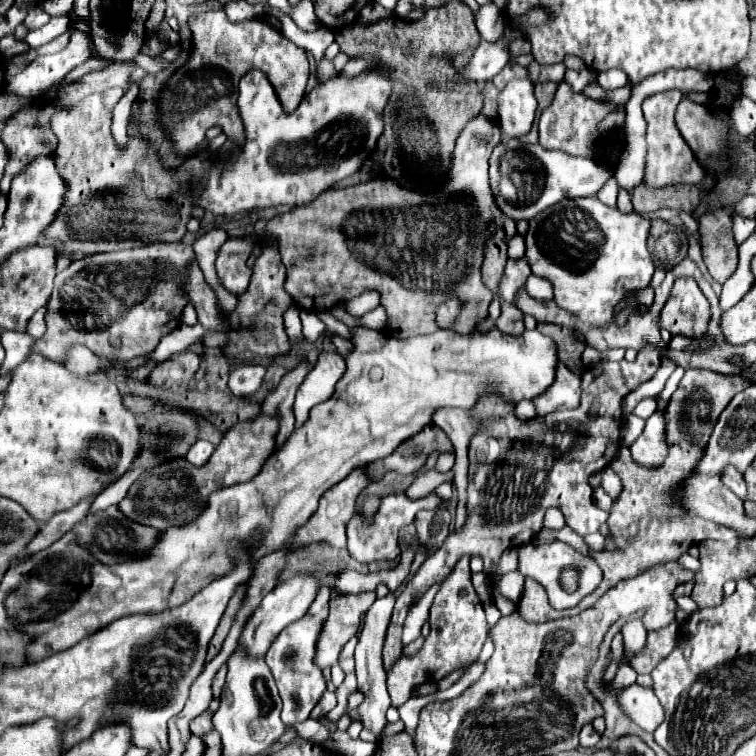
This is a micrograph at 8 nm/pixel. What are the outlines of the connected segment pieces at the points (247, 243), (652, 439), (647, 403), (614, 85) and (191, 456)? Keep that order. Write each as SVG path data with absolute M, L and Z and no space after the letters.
M230 237L218 251L216 271L218 279L234 295L242 295L248 287L252 270L246 270L246 259L250 257L256 237Z
M654 413L646 421L642 435L630 447L630 453L638 465L656 467L658 463L662 463L662 459L668 453L666 437L664 437L664 413Z
M642 399L638 403L638 407L634 407L632 413L638 415L638 417L642 417L642 419L648 419L654 411L656 411L656 401L654 399Z
M606 71L606 73L600 73L600 87L604 87L606 91L624 87L626 83L628 83L628 79L626 79L626 75L622 75L622 71Z
M196 441L194 443L194 447L188 451L188 455L186 455L186 461L188 463L192 463L194 467L202 467L202 465L206 465L206 461L208 461L208 457L210 457L210 453L212 453L212 449L206 449L206 441Z

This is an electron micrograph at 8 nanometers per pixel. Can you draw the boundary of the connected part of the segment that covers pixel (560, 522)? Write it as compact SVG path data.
M552 507L552 509L548 509L548 511L546 511L544 527L548 527L548 529L562 529L564 525L566 525L566 521L564 521L564 515L560 513L560 509Z

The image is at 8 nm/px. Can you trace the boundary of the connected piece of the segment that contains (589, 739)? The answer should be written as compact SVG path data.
M584 725L582 731L580 731L580 747L586 747L586 749L596 747L598 741L600 741L600 735L594 731L594 727L592 725Z

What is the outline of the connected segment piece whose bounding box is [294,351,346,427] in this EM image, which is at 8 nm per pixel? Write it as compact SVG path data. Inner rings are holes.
M322 351L318 355L314 369L304 379L296 395L296 403L294 403L296 427L302 427L302 423L306 421L306 415L314 405L330 399L330 395L334 393L334 385L342 377L342 371L346 371L346 363L338 353Z

